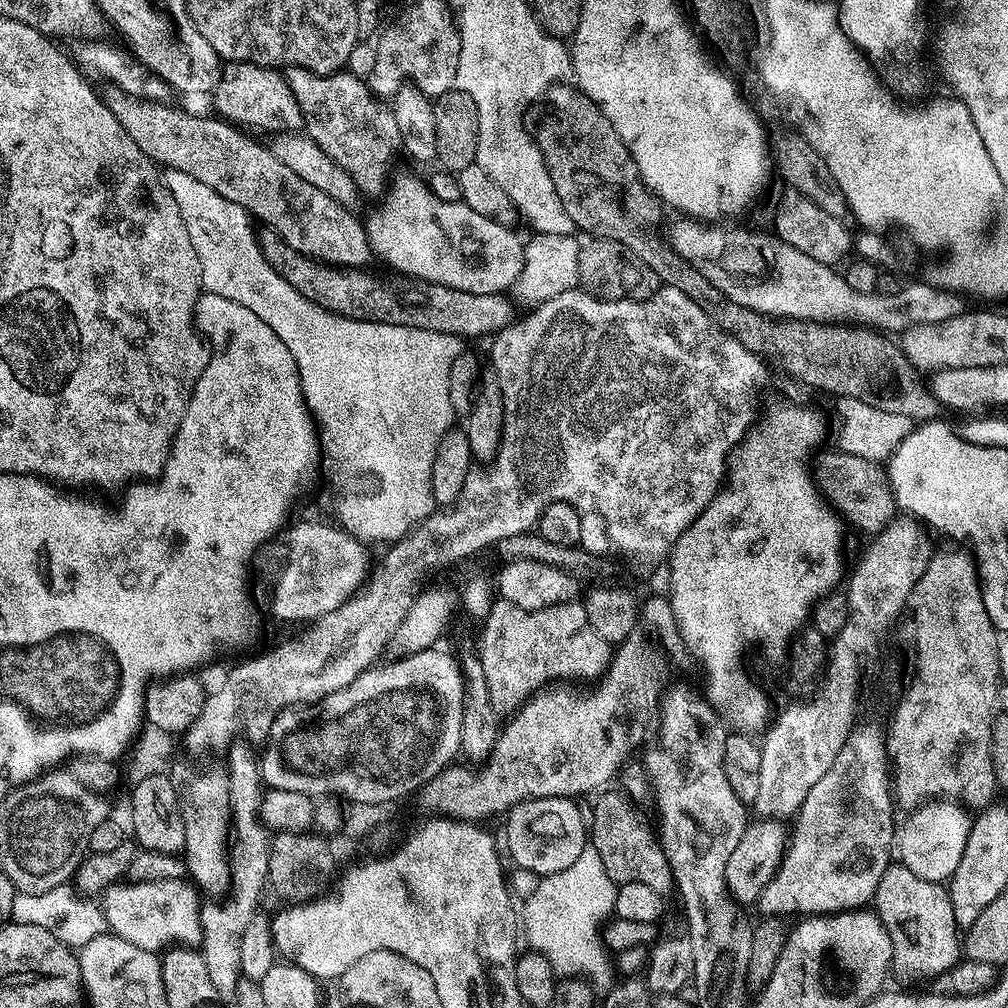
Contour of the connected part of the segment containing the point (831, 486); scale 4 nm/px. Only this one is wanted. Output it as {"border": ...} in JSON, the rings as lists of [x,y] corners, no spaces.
{"border":[[[839,450],[826,453],[814,468],[812,480],[819,495],[851,526],[866,532],[868,536],[876,535],[888,525],[894,516],[894,501],[887,489],[885,479],[876,470],[877,465],[862,457],[854,457]]]}

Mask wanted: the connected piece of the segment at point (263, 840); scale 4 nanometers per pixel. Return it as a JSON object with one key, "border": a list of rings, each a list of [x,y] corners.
{"border":[[[241,738],[233,739],[227,747],[228,752],[228,805],[230,815],[229,864],[231,866],[231,884],[229,898],[221,902],[205,903],[200,910],[202,938],[200,953],[206,964],[206,970],[216,988],[218,998],[231,1001],[236,994],[240,974],[240,942],[246,927],[257,915],[258,902],[266,890],[268,880],[270,838],[267,828],[259,818],[262,781],[260,779],[257,753]]]}

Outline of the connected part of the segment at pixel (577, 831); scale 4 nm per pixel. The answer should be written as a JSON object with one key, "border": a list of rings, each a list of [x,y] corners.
{"border":[[[538,798],[524,800],[507,813],[508,852],[520,868],[533,872],[536,878],[543,878],[574,866],[586,851],[586,824],[580,821],[580,814],[571,799]]]}

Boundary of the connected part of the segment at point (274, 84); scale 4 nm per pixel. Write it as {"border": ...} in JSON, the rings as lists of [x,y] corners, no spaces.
{"border":[[[225,63],[210,96],[213,106],[216,107],[215,115],[252,134],[279,134],[299,129],[303,123],[300,107],[293,98],[285,77],[283,80],[280,76],[283,75],[279,71],[262,68],[258,64]]]}

